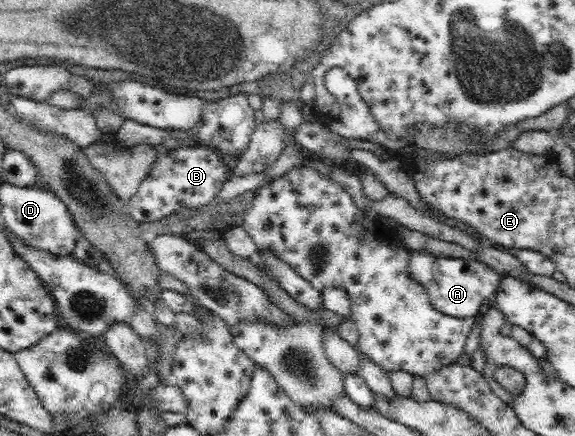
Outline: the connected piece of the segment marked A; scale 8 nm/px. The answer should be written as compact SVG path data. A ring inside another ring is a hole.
M409 251L408 272L410 276L417 280L428 293L431 305L438 311L448 316L456 316L458 318L474 317L480 312L480 306L486 298L490 298L494 292L497 292L501 283L502 274L496 272L489 264L479 261L477 258L456 258L436 256L424 251Z

